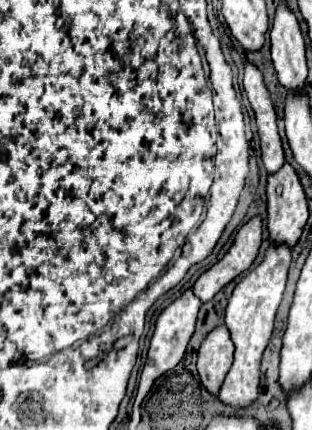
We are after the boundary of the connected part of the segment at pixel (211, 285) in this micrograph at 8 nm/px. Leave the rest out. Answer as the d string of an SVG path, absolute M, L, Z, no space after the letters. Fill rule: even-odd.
M253 216L247 224L243 224L237 230L237 236L229 252L197 278L197 282L193 284L193 292L203 302L211 300L225 284L229 284L235 276L239 276L241 272L245 272L251 266L251 262L255 260L259 252L261 240L263 240L261 230L263 230L261 218Z

